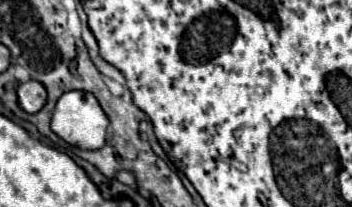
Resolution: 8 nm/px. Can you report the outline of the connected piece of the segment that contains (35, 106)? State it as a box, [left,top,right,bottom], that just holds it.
[18,81,46,113]

